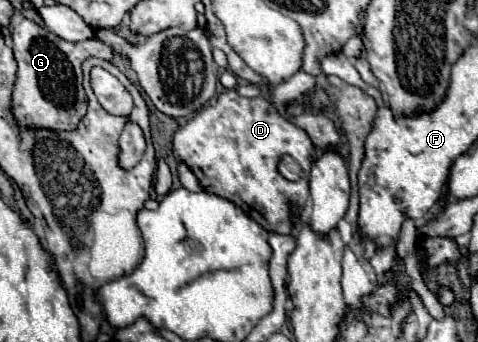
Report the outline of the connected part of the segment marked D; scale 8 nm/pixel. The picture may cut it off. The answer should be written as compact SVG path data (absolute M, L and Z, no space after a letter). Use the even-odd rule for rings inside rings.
M236 90L222 92L216 104L200 110L174 132L172 150L174 158L194 172L206 192L234 202L268 232L292 234L290 206L302 210L306 204L308 176L316 160L316 148L308 134L280 114L270 100L244 98ZM286 154L302 166L306 180L290 182L278 172L278 164Z

